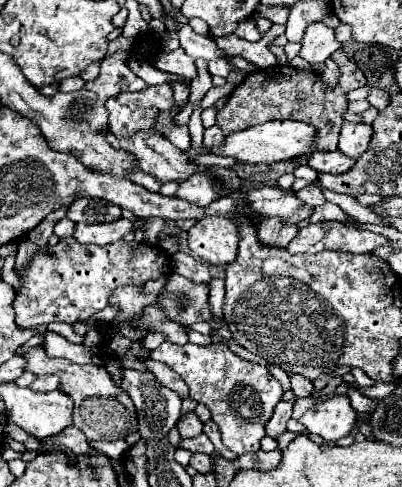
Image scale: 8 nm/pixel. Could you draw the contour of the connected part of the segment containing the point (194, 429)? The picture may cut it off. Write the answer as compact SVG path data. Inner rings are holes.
M187 412L187 414L181 414L181 420L177 422L177 430L183 438L193 438L203 432L203 424L195 412Z

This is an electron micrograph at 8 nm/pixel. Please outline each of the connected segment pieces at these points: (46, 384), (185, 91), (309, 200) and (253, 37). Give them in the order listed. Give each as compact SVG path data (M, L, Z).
M37 376L29 388L37 390L37 392L51 392L57 388L57 384L59 384L57 376Z
M170 82L171 88L174 89L174 100L177 104L185 107L189 101L190 86L181 82Z
M317 186L303 188L301 192L297 192L297 196L299 196L305 204L309 204L309 206L313 206L313 208L317 208L317 206L325 204L325 196L323 196L323 192L321 192Z
M248 18L247 20L240 22L235 31L235 34L249 42L257 42L262 38L262 35L259 33L255 26L253 18Z

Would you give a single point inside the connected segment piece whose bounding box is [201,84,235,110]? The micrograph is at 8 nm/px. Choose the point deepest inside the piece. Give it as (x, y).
(214, 94)

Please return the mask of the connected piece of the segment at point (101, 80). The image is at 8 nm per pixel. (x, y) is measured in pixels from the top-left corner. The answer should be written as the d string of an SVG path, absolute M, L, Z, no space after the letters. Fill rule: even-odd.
M117 50L101 62L101 74L93 82L87 82L85 88L93 90L101 102L119 92L137 92L145 90L147 84L127 66L131 58L129 50Z

